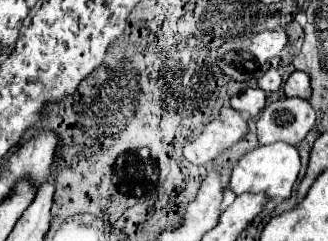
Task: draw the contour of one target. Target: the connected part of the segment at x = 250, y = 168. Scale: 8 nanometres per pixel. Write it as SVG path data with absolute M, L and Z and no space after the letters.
M272 143L272 145L260 145L252 151L248 151L232 169L230 177L230 189L236 195L242 193L266 193L272 199L288 199L292 193L292 187L298 179L300 171L300 155L296 147L288 143Z

